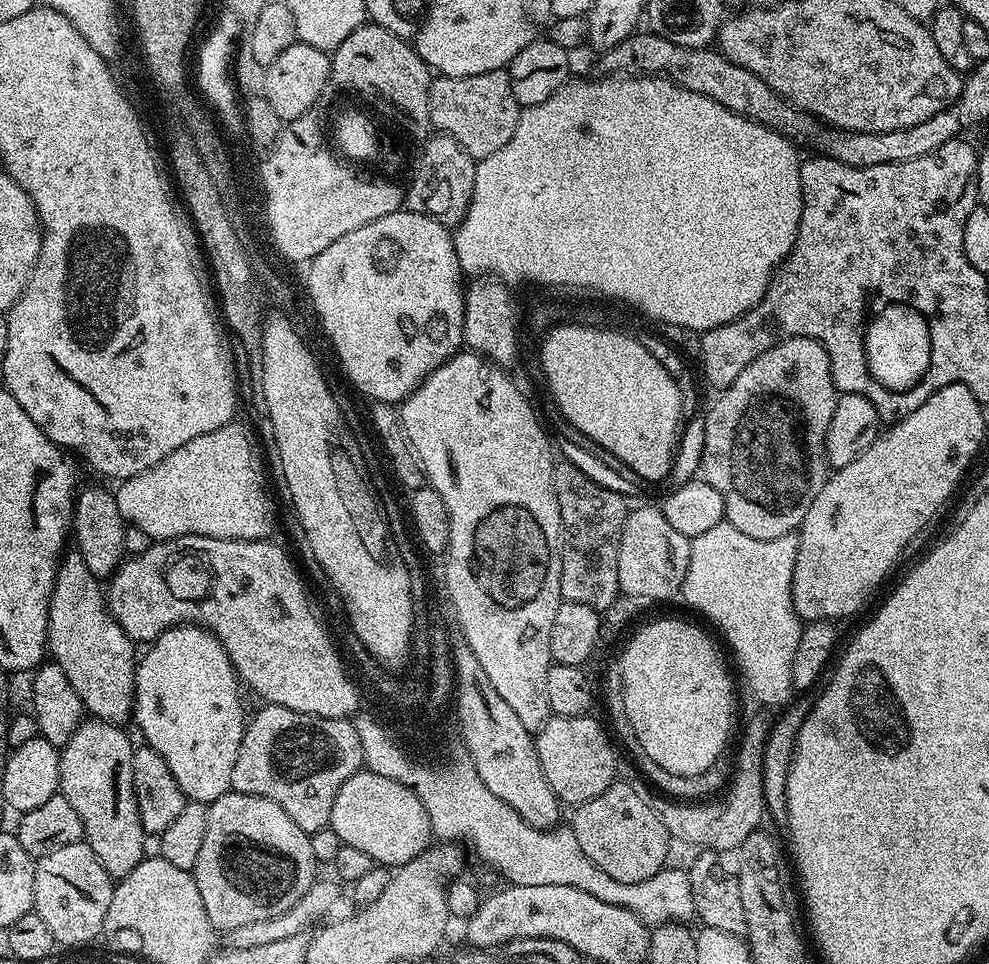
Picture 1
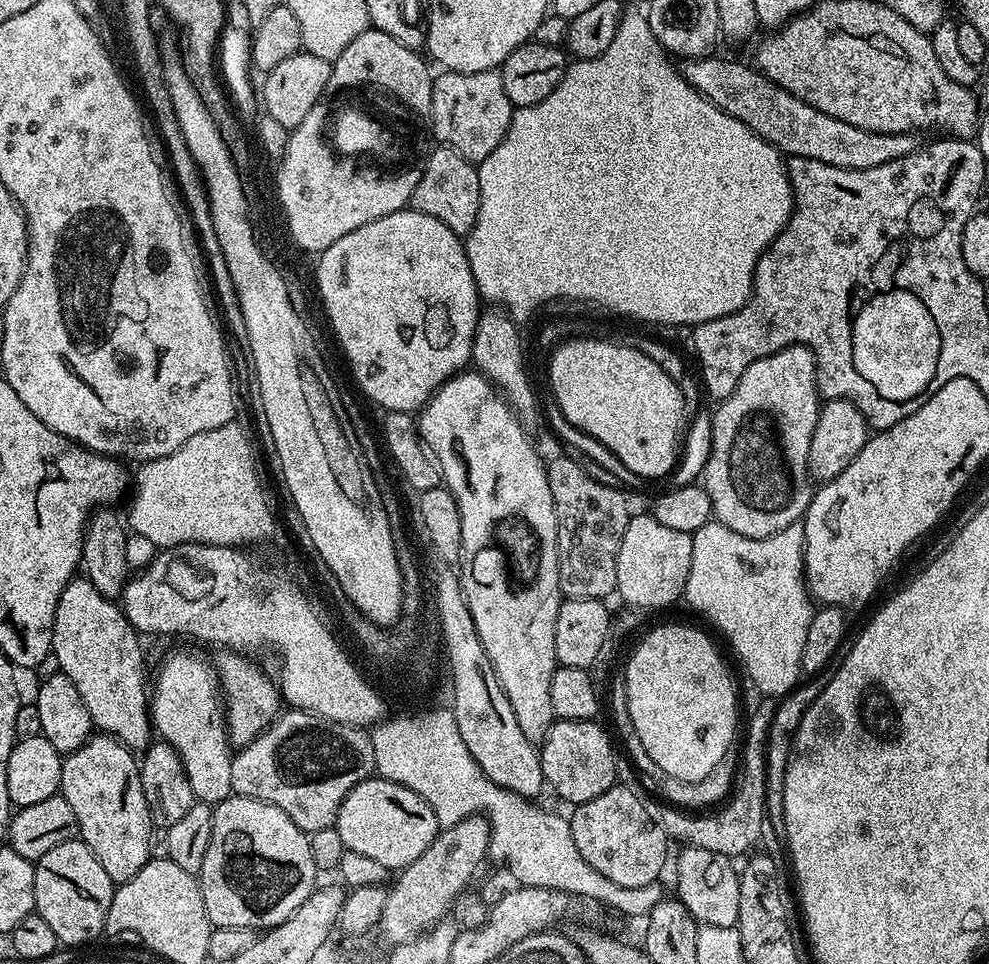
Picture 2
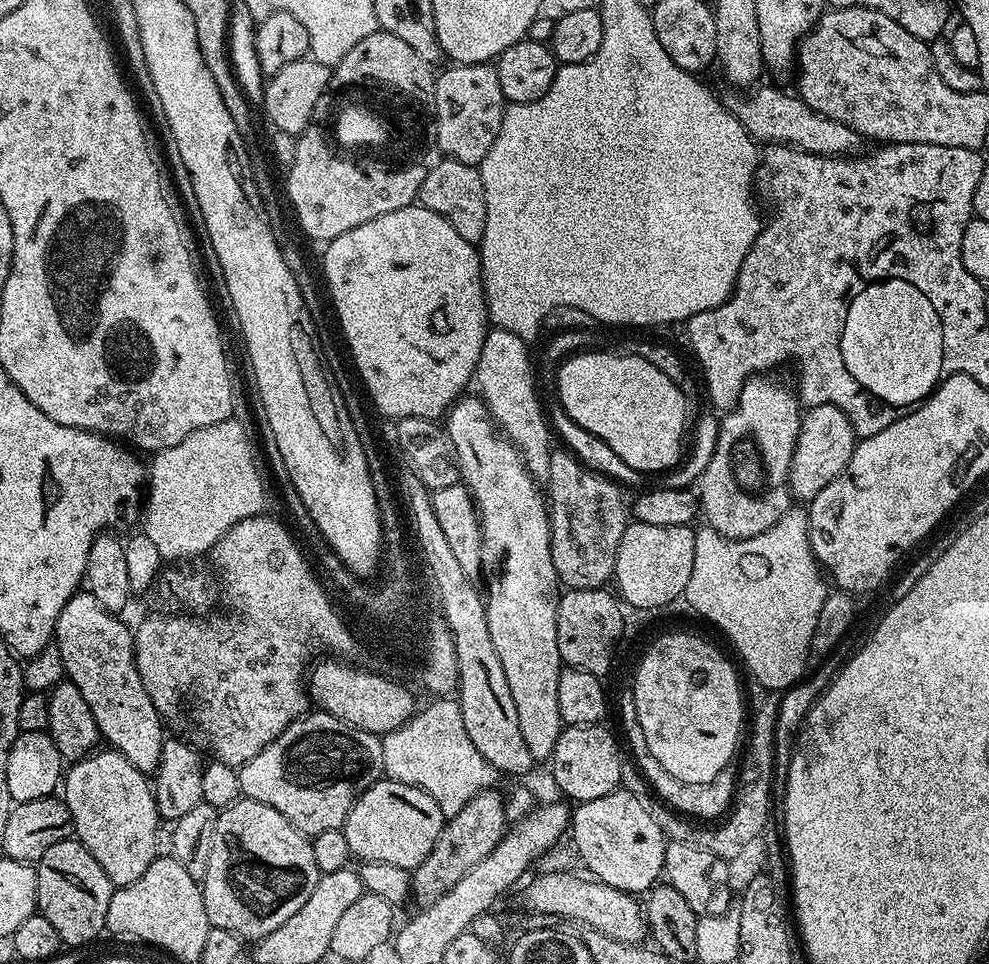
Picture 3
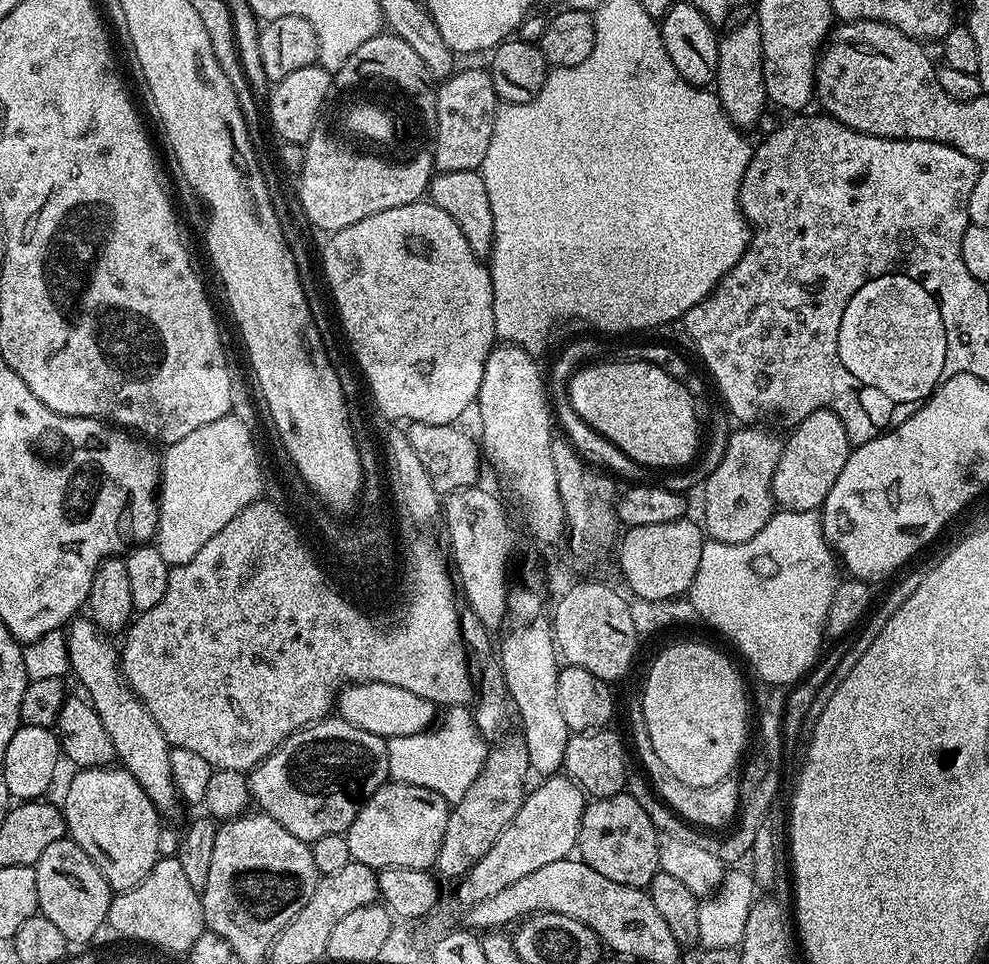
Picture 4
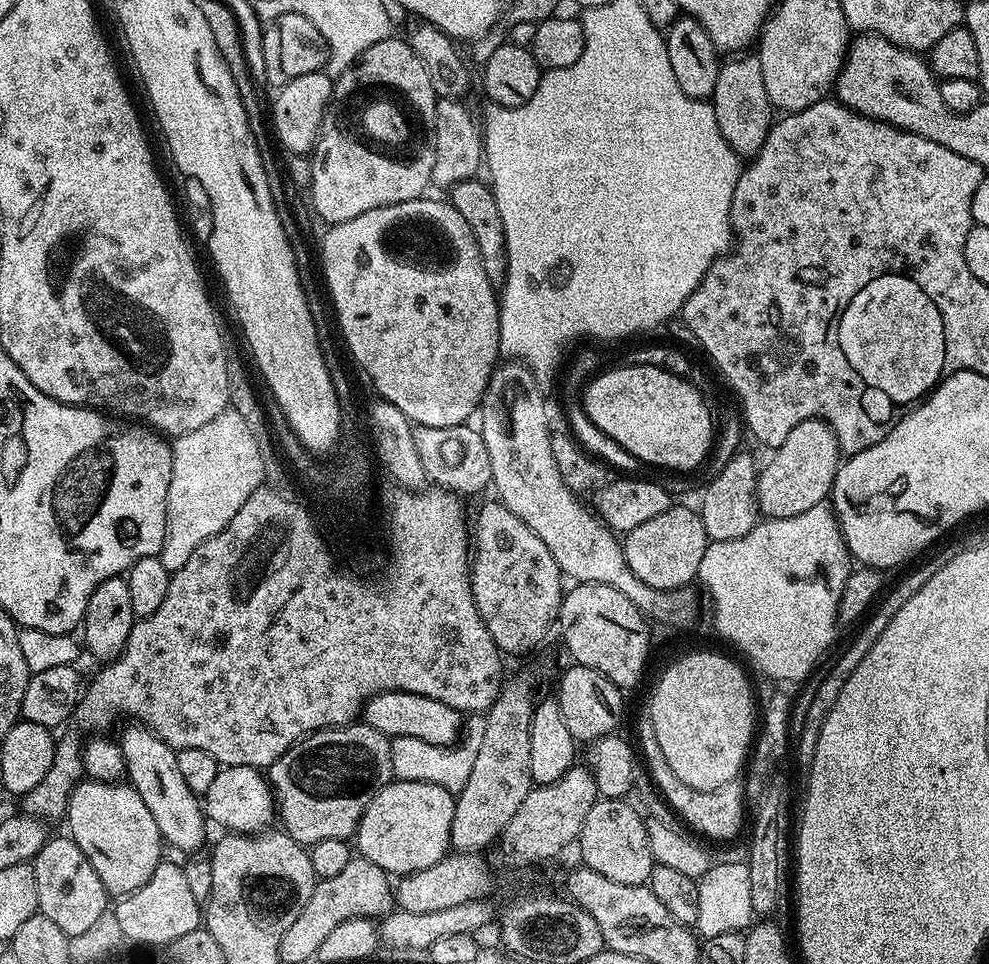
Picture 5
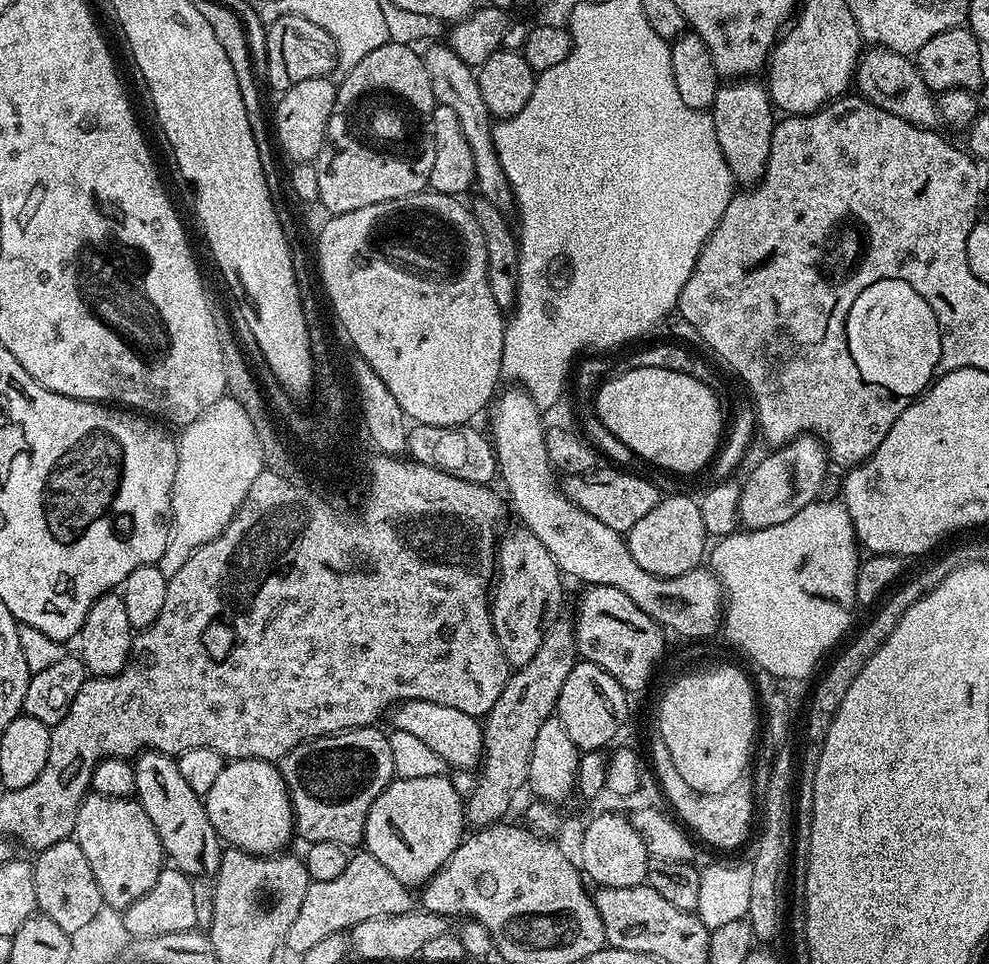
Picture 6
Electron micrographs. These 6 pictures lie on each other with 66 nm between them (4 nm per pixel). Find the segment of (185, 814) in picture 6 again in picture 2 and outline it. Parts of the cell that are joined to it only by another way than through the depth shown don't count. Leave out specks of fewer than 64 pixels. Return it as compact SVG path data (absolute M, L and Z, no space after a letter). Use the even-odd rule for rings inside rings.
M74 578L62 590L52 623L52 656L57 669L74 682L86 710L90 710L93 725L103 735L112 736L118 743L133 750L143 750L153 743L154 729L150 711L150 692L144 688L144 648L140 645L141 633L137 632L124 616L124 609L116 600L108 600L87 578Z

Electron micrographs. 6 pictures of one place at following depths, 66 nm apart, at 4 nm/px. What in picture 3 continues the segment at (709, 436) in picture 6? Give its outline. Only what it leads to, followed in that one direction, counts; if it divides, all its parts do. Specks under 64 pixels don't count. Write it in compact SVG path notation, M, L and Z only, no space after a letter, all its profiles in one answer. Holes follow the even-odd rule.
M601 350L580 351L571 355L559 365L560 373L556 376L555 395L560 400L565 412L590 434L596 435L632 466L634 470L645 474L651 472L667 473L681 463L680 447L684 444L684 427L688 424L690 409L684 401L684 395L678 390L658 366L646 362L641 356L625 354L619 356L616 352L600 352Z

